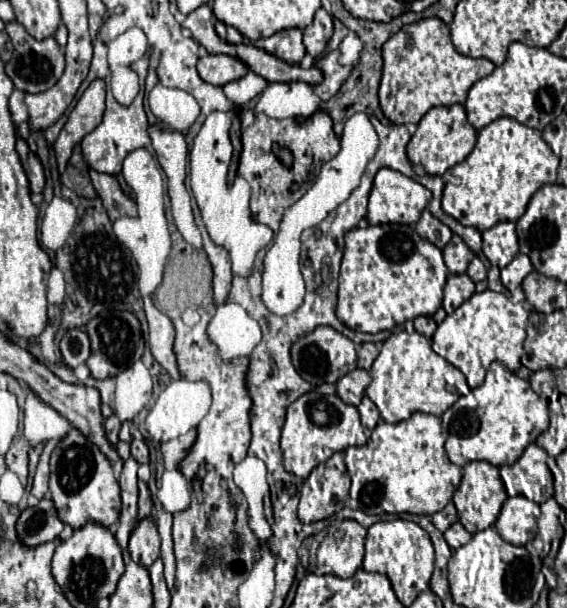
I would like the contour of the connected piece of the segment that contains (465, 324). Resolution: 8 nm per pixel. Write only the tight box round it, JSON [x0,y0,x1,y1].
[432,289,528,389]

